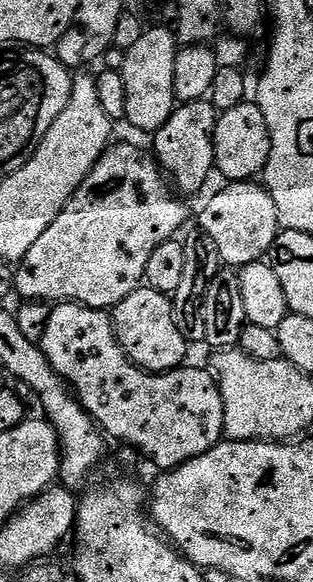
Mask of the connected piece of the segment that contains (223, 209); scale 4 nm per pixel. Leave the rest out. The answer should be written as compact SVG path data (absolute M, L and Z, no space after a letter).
M238 181L224 187L226 189L219 190L202 207L200 232L211 235L211 240L215 242L215 247L219 247L219 255L226 266L240 267L262 260L272 250L281 229L275 201L257 183Z

